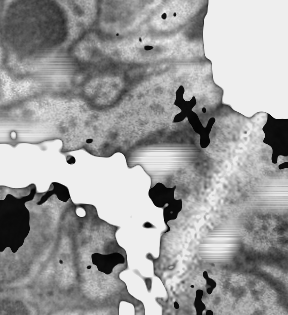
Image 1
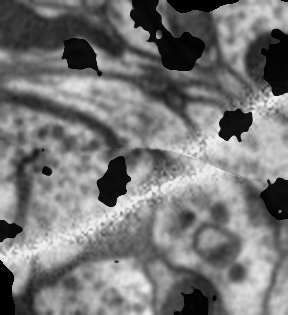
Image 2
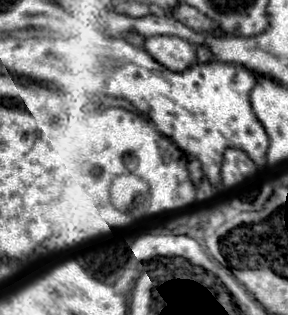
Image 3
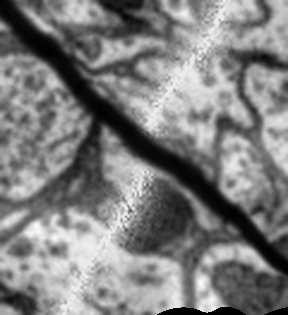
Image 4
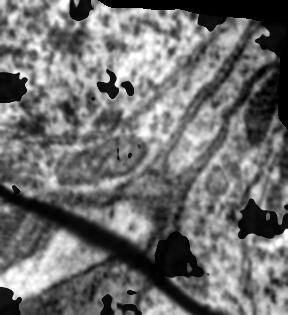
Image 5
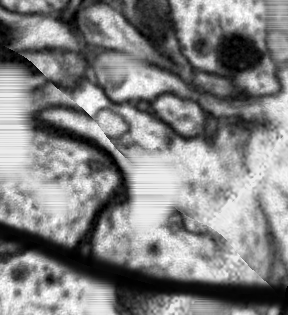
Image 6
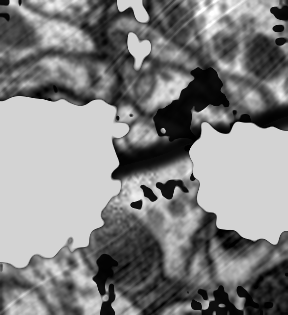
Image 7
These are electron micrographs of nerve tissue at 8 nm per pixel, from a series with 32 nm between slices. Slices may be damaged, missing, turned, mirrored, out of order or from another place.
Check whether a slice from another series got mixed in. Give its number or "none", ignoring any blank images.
5

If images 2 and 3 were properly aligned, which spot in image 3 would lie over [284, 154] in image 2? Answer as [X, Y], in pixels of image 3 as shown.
[233, 103]

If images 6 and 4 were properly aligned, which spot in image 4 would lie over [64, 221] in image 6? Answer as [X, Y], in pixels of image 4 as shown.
[63, 135]

